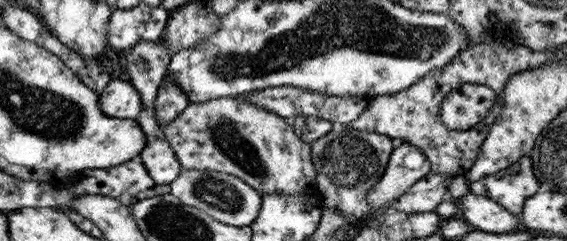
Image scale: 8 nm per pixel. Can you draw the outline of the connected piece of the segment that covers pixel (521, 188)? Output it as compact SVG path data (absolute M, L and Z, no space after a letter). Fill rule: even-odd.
M522 156L504 170L469 184L475 195L484 195L494 200L501 208L520 219L524 198L534 194L540 183L532 175L531 157Z

